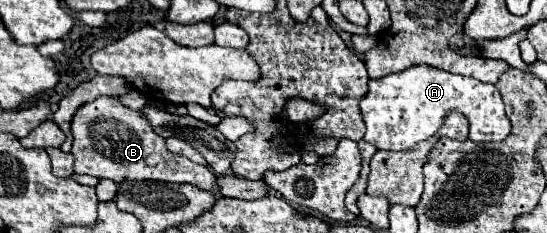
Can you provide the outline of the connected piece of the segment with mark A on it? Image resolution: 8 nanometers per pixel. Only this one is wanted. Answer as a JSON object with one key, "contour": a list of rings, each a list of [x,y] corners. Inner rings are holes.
{"contour":[[[417,66],[369,80],[369,92],[361,99],[361,105],[367,128],[364,140],[373,144],[377,150],[413,148],[415,144],[437,134],[451,110],[463,114],[469,120],[471,130],[468,138],[473,142],[501,142],[511,130],[511,122],[503,110],[503,100],[493,84],[449,72],[437,72],[435,68]]]}

